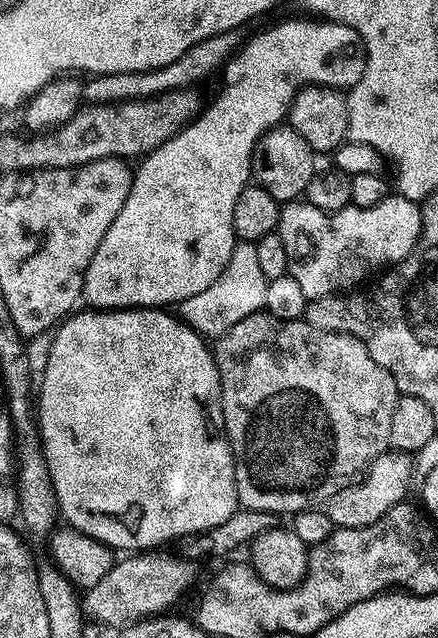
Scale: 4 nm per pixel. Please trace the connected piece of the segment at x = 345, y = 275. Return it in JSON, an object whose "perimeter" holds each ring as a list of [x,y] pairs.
{"perimeter":[[[388,194],[377,206],[348,206],[336,212],[322,212],[306,202],[284,203],[279,209],[277,231],[289,253],[287,275],[301,285],[308,301],[313,301],[358,289],[366,276],[374,277],[401,263],[419,243],[422,229],[420,205]]]}

